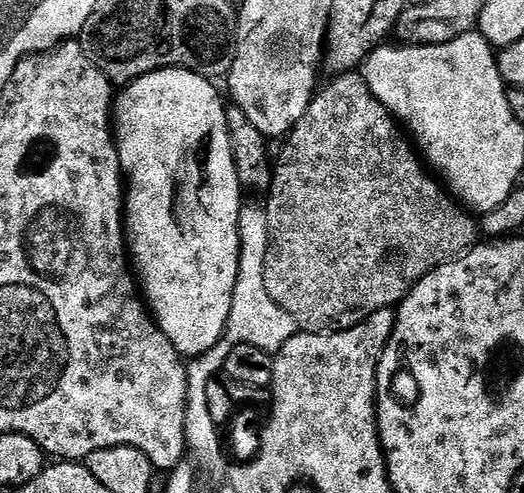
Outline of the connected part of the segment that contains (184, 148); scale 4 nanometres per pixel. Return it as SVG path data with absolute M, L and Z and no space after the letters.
M169 67L163 71L153 71L144 77L127 83L121 88L112 107L112 130L118 148L118 160L124 176L124 234L128 244L128 255L136 272L144 302L158 328L172 341L172 345L183 357L197 357L208 353L222 339L228 325L228 313L232 313L232 293L236 289L236 277L240 265L240 233L238 232L238 215L244 206L244 192L236 165L232 161L232 145L226 124L227 104L222 103L215 84L205 75L197 75L179 67Z

